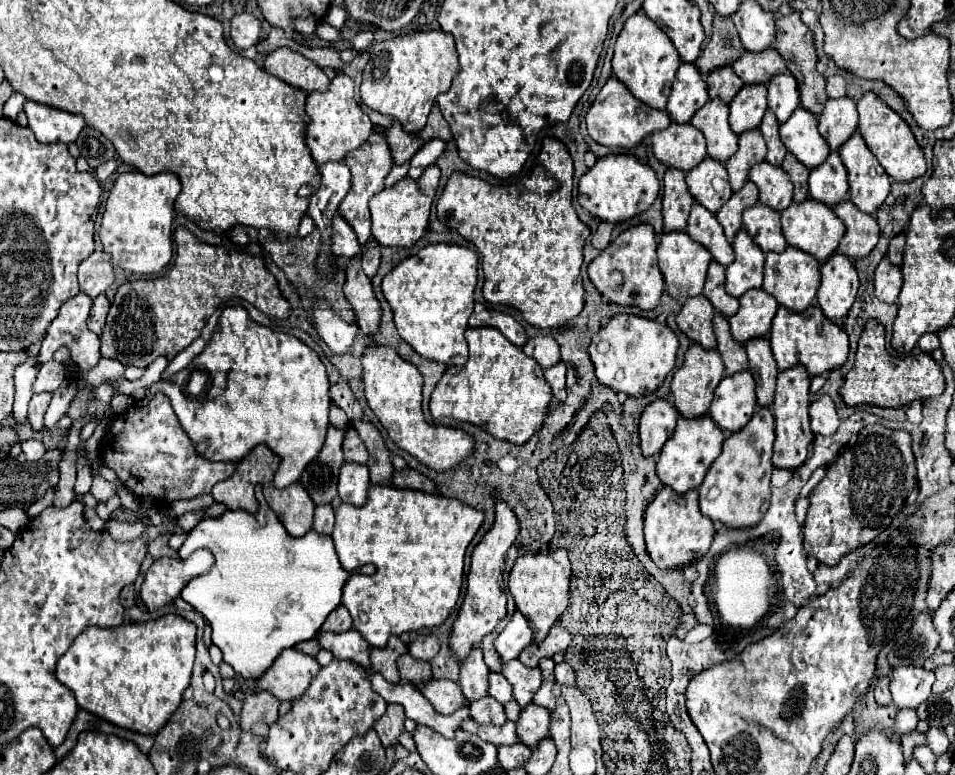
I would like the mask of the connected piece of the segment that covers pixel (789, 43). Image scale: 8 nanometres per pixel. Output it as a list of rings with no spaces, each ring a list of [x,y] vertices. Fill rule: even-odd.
[[[777,20],[777,52],[787,62],[789,72],[797,78],[801,92],[801,106],[813,114],[821,114],[827,94],[825,94],[825,76],[817,72],[817,52],[813,46],[813,32],[803,24],[803,20]]]

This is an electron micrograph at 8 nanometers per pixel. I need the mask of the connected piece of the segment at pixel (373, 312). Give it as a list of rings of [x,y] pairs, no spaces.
[[[353,258],[347,264],[345,274],[347,282],[343,286],[343,292],[347,302],[351,304],[351,310],[355,312],[355,322],[365,336],[371,336],[379,330],[381,322],[381,304],[375,298],[371,280],[363,274],[359,258]]]

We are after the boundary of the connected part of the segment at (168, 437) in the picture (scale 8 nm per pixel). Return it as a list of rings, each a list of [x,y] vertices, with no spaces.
[[[157,392],[151,400],[115,416],[109,426],[111,428],[107,428],[107,434],[99,444],[103,464],[115,470],[135,496],[151,496],[159,506],[209,494],[217,482],[227,480],[235,472],[237,464],[209,462],[195,452],[193,442],[185,436],[169,398],[163,392]]]

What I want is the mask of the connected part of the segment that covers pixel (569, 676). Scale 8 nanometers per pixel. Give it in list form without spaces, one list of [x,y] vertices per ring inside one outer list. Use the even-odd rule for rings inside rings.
[[[567,662],[557,664],[557,666],[555,666],[555,680],[557,680],[559,684],[573,686],[573,684],[575,684],[575,672],[573,672],[573,668],[571,668]]]

